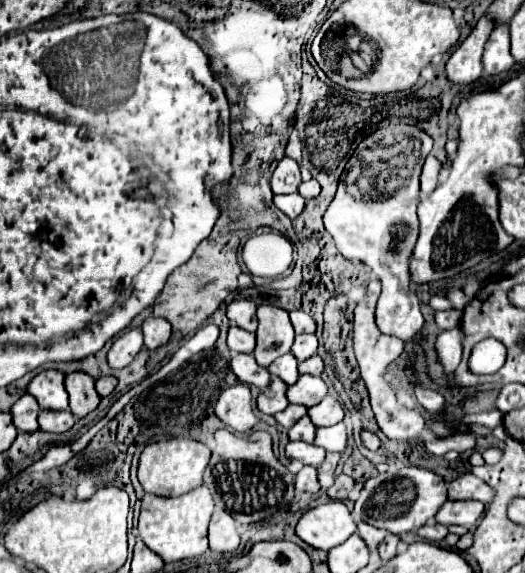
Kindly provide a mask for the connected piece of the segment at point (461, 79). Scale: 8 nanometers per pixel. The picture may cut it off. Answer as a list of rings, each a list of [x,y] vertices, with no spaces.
[[[482,16],[478,24],[472,28],[470,36],[454,50],[454,54],[446,62],[446,76],[452,84],[470,84],[480,78],[482,52],[492,28],[494,28],[492,20],[486,20]]]

